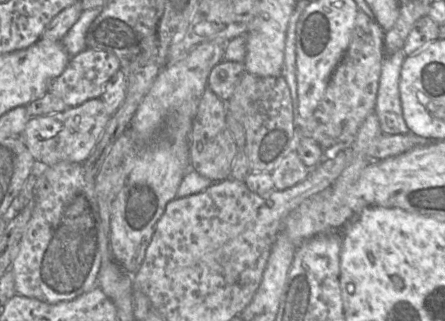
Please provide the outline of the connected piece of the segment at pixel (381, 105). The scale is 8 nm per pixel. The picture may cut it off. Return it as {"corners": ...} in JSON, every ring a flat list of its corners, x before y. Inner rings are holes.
{"corners":[[402,48,392,55,385,55,382,62,374,111,378,116,383,134,410,132,403,117,399,91,401,68,406,57]]}

